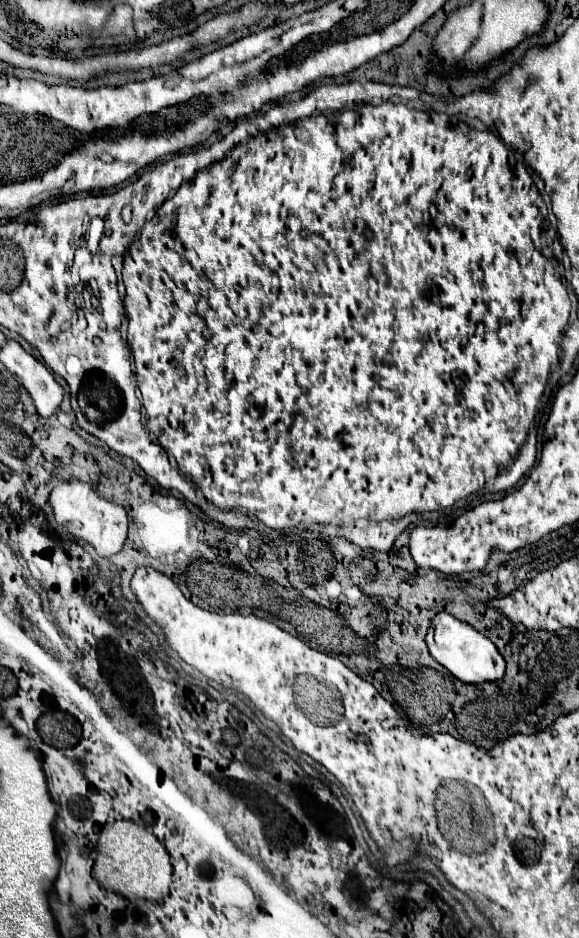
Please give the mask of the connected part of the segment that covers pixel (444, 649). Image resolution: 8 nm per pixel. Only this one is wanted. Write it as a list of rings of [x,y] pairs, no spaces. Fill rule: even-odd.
[[[439,612],[431,620],[431,626],[427,632],[427,648],[431,656],[461,682],[467,682],[467,684],[495,682],[495,680],[501,680],[505,674],[505,660],[495,648],[495,644],[487,636],[477,632],[473,626],[469,626],[467,622],[461,622],[447,612]]]

